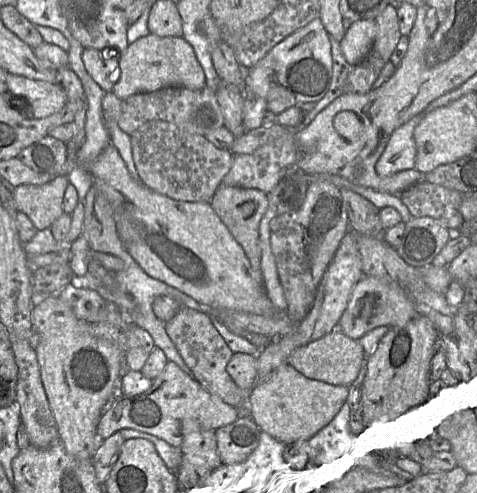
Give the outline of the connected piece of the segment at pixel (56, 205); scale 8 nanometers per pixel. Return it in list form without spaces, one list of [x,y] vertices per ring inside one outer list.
[[[66,175],[54,176],[42,185],[23,184],[12,195],[18,212],[23,212],[37,230],[49,228],[63,212],[63,197],[69,180]]]

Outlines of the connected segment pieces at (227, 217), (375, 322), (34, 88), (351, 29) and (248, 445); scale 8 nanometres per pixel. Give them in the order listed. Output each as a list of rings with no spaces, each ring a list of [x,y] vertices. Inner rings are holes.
[[[221,184],[209,201],[214,212],[227,227],[231,235],[244,250],[257,281],[261,281],[262,251],[259,240],[259,226],[268,208],[267,194],[252,188],[241,188]]]
[[[363,277],[352,291],[338,329],[347,338],[358,341],[379,327],[403,327],[416,316],[414,303],[399,285],[374,277]]]
[[[7,74],[7,92],[18,102],[19,113],[25,119],[42,119],[59,112],[67,103],[67,94],[60,82],[51,83]]]
[[[358,20],[350,24],[340,41],[341,52],[351,66],[359,64],[371,51],[377,35],[375,20]]]
[[[240,415],[235,422],[215,430],[223,468],[244,463],[258,447],[261,432],[250,415]]]

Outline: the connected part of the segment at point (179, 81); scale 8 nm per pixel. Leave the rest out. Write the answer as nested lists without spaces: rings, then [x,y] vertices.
[[[148,34],[128,45],[127,49],[119,54],[118,63],[120,77],[113,86],[113,93],[124,100],[139,93],[154,92],[168,87],[184,87],[190,90],[199,90],[206,86],[205,73],[195,56],[191,45],[182,37],[160,37]]]

